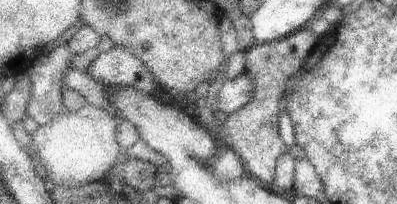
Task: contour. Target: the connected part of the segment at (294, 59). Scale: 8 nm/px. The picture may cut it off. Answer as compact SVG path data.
M306 27L285 38L253 45L244 52L245 70L252 75L254 97L243 108L224 116L219 122L222 133L208 129L217 142L240 156L244 162L245 174L259 179L263 184L273 182L279 156L289 153L288 144L282 139L279 128L288 90L287 83L303 68L320 39L313 30Z

